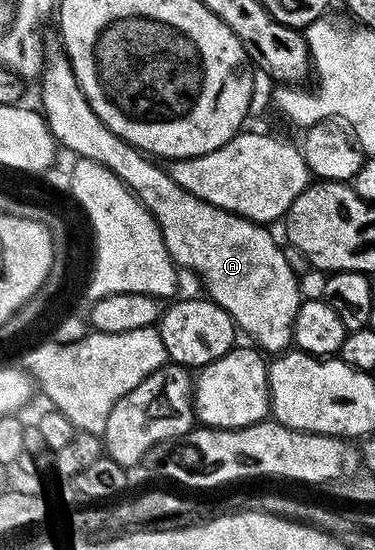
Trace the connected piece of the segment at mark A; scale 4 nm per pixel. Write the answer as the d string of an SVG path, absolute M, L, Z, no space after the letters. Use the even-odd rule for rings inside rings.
M61 50L47 54L44 59L45 66L40 76L41 104L40 110L46 117L46 123L59 148L72 150L77 158L88 158L96 161L116 175L125 183L132 194L137 196L139 202L150 211L152 218L158 223L162 231L164 245L175 264L179 268L187 267L195 271L202 278L206 286L205 294L219 303L231 317L233 317L237 330L242 331L263 352L281 353L291 346L294 339L294 323L297 321L298 307L303 303L303 295L299 291L299 276L290 268L284 252L278 248L278 243L269 235L267 228L260 223L253 223L251 219L245 219L234 215L231 211L220 209L216 205L208 205L208 201L200 201L188 189L180 189L176 181L172 181L169 170L159 165L151 156L141 152L130 143L125 143L116 133L112 133L96 117L92 105L84 97L80 85L76 81L76 73L70 67L70 60Z

